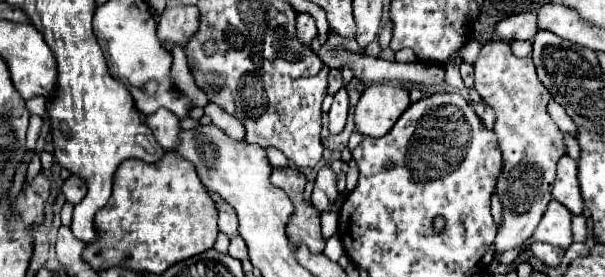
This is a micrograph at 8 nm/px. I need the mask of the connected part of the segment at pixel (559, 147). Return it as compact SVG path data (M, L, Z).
M503 40L484 44L474 62L474 78L476 78L476 90L480 96L494 108L496 114L496 126L494 134L498 138L498 146L502 150L502 172L496 184L496 192L502 202L502 222L498 224L498 232L494 238L494 258L498 260L506 250L512 250L520 244L524 244L536 230L548 202L552 200L552 184L556 176L556 162L560 156L566 154L566 146L562 140L562 130L554 124L554 120L548 116L546 106L552 98L546 86L538 80L536 68L532 58L516 58L510 52L510 44Z

